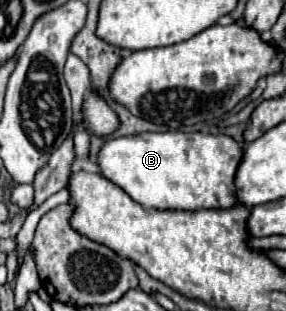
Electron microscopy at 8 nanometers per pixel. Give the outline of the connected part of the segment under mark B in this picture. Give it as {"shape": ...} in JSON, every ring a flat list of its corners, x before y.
{"shape":[[167,131,167,133,139,133,129,137,107,139,99,149,97,165,105,179,119,185,133,201,141,203,143,207,193,211,193,209,211,209,211,207,227,209,237,203,233,177,241,157,243,157,241,147,237,145,235,139,227,135]]}

